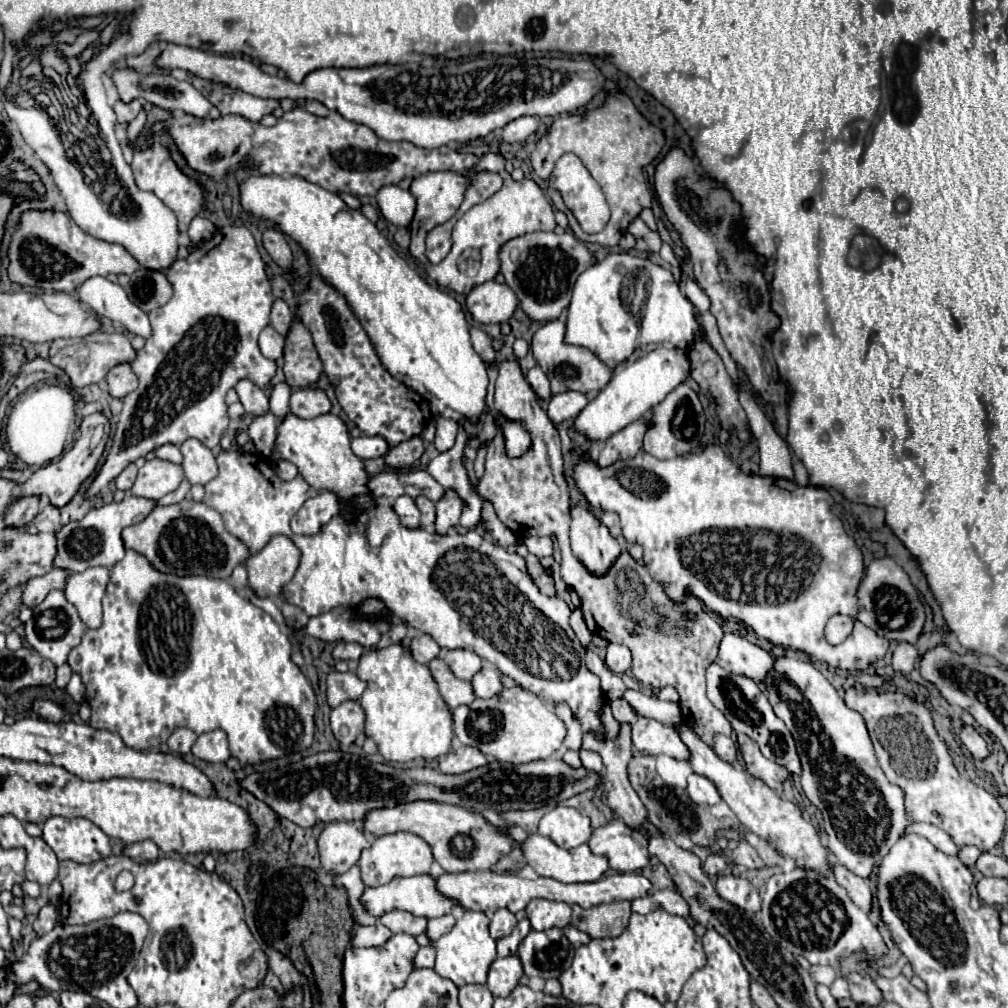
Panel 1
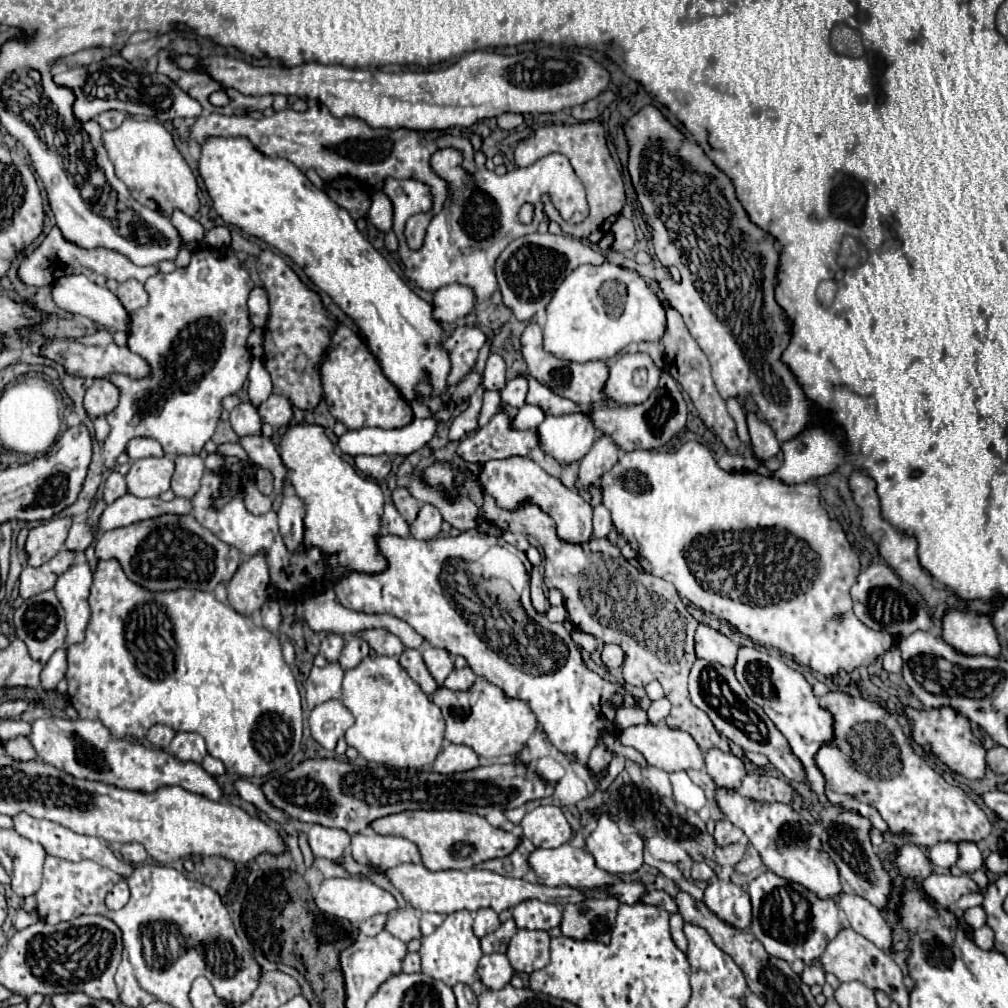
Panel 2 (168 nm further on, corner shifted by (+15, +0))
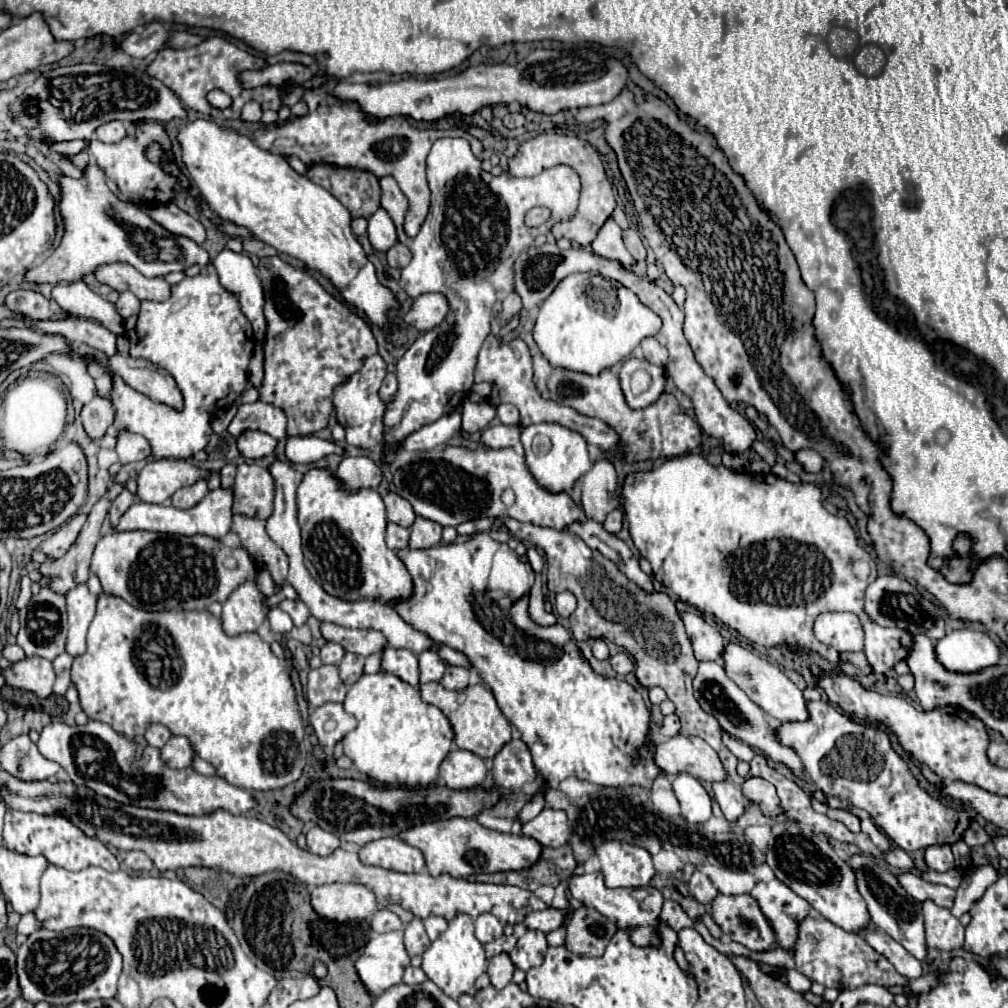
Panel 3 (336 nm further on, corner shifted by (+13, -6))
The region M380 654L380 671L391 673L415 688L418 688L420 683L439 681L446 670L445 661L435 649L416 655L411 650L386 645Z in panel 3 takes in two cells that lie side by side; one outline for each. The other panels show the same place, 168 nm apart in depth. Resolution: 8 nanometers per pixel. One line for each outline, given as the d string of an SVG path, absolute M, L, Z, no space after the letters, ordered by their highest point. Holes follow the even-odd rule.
M386 645L380 654L380 671L391 673L410 686L419 687L419 666L415 653L412 653L411 650L397 649Z
M435 649L423 651L417 655L417 658L420 683L437 682L442 678L446 663Z

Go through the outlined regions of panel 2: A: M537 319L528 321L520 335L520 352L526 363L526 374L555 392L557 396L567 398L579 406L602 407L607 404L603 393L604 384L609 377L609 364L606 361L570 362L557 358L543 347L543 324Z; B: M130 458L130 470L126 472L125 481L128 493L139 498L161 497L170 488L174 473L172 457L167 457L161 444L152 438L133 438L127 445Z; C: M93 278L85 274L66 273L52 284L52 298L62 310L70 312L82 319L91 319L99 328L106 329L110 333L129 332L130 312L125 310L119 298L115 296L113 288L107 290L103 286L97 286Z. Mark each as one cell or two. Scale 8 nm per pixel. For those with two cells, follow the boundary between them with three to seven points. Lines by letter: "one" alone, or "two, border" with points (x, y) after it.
A: one
B: two, border (166, 455), (160, 457), (140, 457), (131, 462)
C: one

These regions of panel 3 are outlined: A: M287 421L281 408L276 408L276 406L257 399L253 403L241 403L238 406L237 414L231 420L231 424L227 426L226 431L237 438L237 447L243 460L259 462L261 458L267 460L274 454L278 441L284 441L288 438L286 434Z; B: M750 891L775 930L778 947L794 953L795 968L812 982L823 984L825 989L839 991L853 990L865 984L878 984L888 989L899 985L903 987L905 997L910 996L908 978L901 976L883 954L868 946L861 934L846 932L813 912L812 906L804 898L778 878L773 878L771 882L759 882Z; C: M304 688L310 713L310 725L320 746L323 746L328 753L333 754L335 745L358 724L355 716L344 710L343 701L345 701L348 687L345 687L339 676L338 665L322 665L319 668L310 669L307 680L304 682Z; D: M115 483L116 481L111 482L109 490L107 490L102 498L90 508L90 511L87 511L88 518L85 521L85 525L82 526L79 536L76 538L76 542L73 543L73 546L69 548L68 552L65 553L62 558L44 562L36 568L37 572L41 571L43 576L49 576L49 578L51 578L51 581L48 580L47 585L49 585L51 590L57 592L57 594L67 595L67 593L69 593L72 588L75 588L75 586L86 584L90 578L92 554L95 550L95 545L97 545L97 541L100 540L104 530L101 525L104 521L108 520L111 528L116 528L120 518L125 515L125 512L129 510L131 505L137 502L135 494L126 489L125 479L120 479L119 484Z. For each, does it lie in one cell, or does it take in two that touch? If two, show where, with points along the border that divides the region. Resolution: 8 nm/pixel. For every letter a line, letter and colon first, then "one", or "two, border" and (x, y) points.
A: two, border (236, 437), (245, 431), (258, 429), (278, 440)
B: two, border (812, 912), (796, 926), (796, 938), (792, 950)
C: two, border (342, 703), (327, 701), (309, 710)
D: two, border (126, 489), (111, 503), (107, 519)

